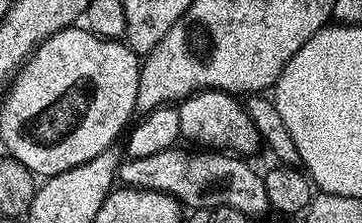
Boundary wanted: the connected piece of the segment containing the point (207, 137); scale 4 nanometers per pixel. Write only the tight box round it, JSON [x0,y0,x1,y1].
[176,89,263,155]

